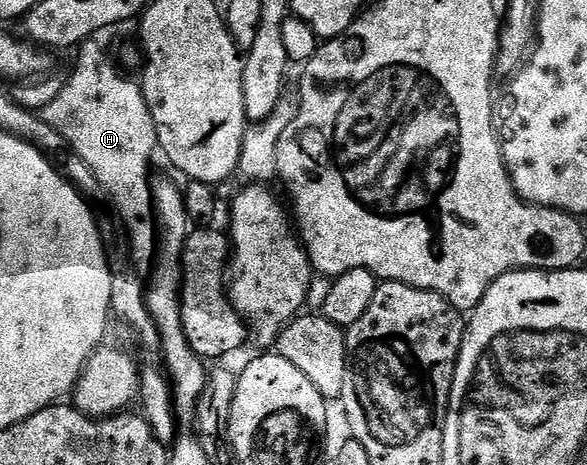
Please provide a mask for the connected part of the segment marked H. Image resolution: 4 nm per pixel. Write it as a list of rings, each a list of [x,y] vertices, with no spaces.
[[[92,38],[78,45],[78,52],[79,57],[75,60],[75,73],[70,73],[66,77],[66,84],[61,90],[60,96],[55,101],[49,102],[41,111],[41,115],[47,124],[55,124],[62,116],[67,116],[63,120],[62,127],[65,132],[65,127],[67,127],[67,132],[71,135],[70,151],[74,155],[80,156],[85,162],[85,166],[89,166],[89,170],[93,170],[97,182],[103,188],[103,195],[107,197],[110,207],[114,209],[121,221],[122,231],[124,228],[128,238],[131,239],[129,256],[134,267],[140,273],[147,274],[150,273],[153,261],[157,256],[157,221],[151,203],[153,183],[151,155],[157,152],[159,139],[153,122],[153,114],[149,114],[149,106],[143,97],[142,87],[136,81],[134,84],[133,81],[126,80],[119,73],[120,65],[118,63],[115,65],[111,61],[111,52],[108,48],[101,46],[100,42]]]

